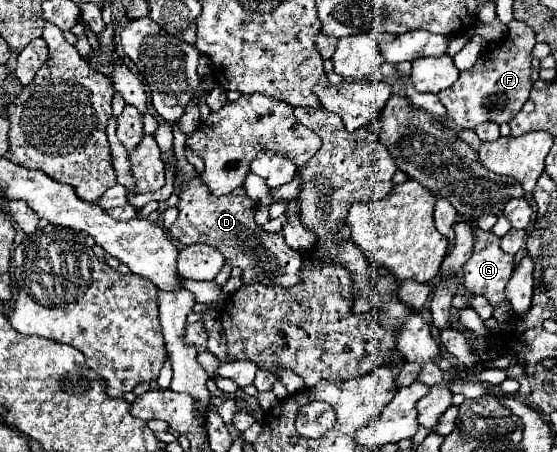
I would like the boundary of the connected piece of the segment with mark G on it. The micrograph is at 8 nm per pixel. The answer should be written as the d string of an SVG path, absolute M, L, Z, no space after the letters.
M476 229L474 253L462 267L464 287L472 295L484 295L492 307L500 307L508 303L504 289L514 265L514 257L500 249L500 239L496 235Z

